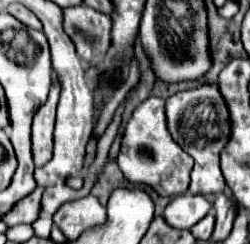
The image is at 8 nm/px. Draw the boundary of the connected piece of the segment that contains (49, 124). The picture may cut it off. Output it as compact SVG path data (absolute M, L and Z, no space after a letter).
M55 78L47 102L33 116L33 158L37 166L43 166L53 156L53 128L55 128L55 108L59 100L59 80Z

